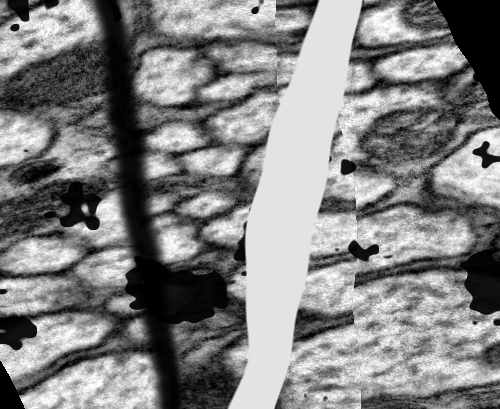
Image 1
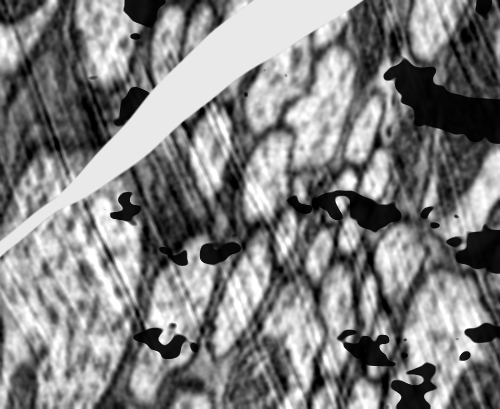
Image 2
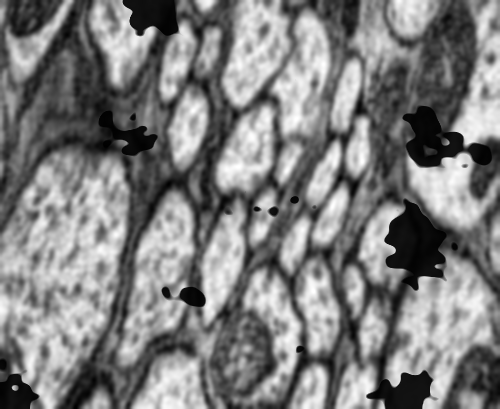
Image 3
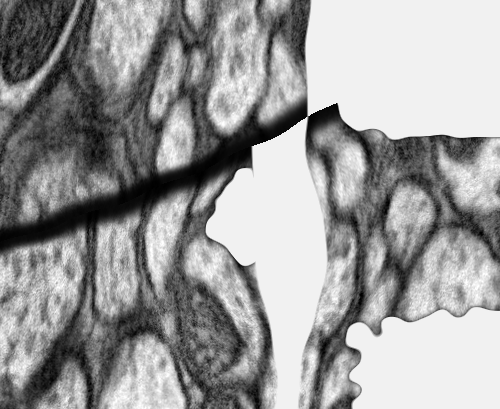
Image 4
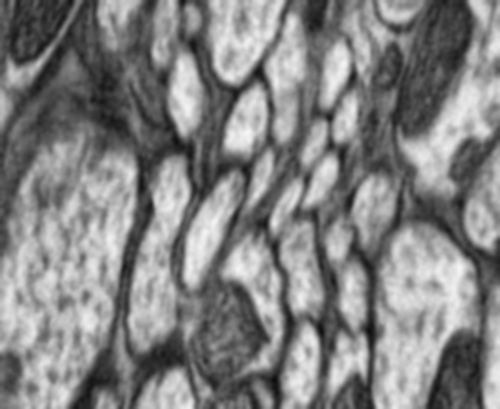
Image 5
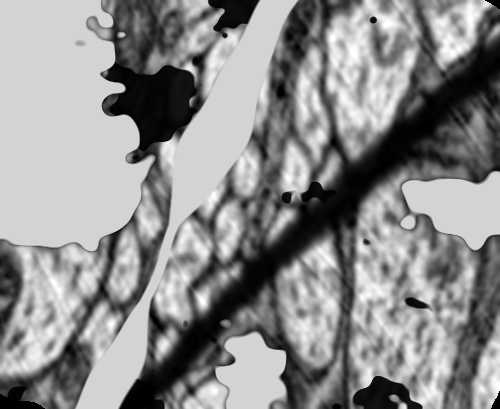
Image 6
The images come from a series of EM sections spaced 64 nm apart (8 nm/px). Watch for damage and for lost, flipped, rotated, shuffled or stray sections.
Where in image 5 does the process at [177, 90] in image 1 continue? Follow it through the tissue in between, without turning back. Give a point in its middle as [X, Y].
[374, 204]

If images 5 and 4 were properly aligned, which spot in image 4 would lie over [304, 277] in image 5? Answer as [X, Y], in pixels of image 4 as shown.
[335, 290]

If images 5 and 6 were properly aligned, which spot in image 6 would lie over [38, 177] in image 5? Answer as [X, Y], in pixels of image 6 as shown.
[459, 264]

